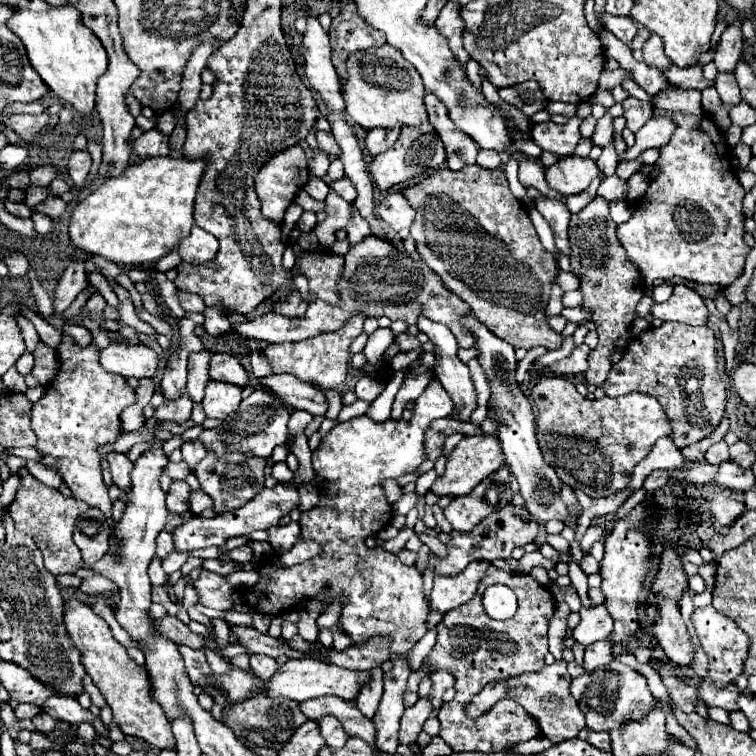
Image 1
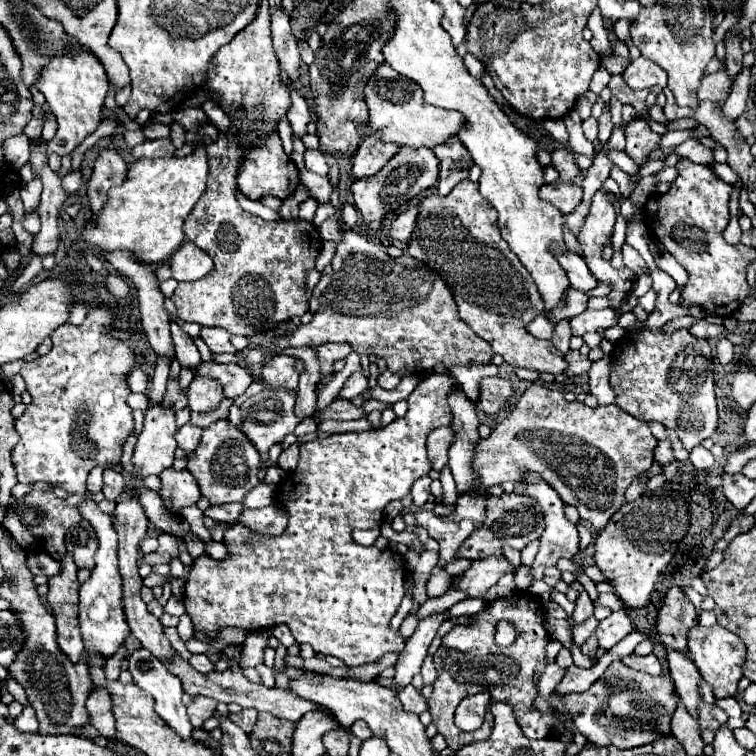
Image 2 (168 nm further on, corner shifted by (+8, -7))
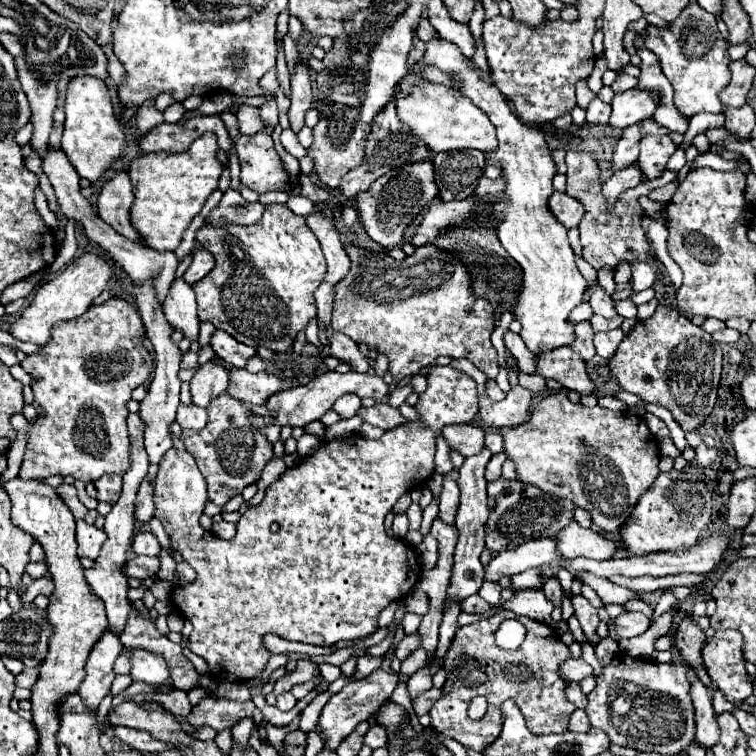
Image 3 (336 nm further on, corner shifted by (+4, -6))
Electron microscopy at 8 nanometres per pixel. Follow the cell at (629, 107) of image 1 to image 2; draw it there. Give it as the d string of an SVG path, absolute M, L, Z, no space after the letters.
M641 118L625 126L625 136L627 136L625 152L631 160L635 160L637 166L643 166L645 160L651 156L651 152L659 148L659 142L661 142L661 136L651 132L647 122Z

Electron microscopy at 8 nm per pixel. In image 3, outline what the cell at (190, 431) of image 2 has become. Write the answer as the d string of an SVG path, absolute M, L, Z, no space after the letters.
M179 405L177 423L189 431L201 431L207 425L207 411L199 409L197 405Z

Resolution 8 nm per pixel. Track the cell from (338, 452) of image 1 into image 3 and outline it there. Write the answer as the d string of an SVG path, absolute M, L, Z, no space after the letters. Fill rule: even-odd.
M449 365L435 367L427 375L427 389L419 395L415 409L419 421L407 421L385 431L381 439L353 435L343 441L325 441L317 453L305 457L301 465L287 469L267 487L265 499L241 515L237 535L229 541L203 531L199 525L208 493L205 477L199 473L195 459L187 451L167 451L153 483L155 517L169 533L173 549L197 571L193 583L173 589L171 603L193 623L187 647L209 663L217 679L247 681L255 677L269 659L261 643L265 633L277 633L285 639L309 645L335 645L339 641L369 637L379 627L379 613L415 587L419 573L415 549L409 543L387 537L383 519L401 495L421 487L423 481L433 475L437 435L441 429L451 423L473 423L477 415L475 381L465 373L453 371ZM273 521L281 525L277 533L269 529Z

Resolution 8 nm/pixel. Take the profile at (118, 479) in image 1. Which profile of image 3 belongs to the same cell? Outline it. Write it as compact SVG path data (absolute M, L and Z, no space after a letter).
M103 475L95 481L95 487L97 487L97 499L113 505L121 493L121 475Z

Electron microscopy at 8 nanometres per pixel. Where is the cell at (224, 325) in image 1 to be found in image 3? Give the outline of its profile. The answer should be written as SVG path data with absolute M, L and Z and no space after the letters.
M217 329L213 333L211 347L213 347L215 355L225 359L233 367L245 367L247 359L255 355L255 347L249 347L249 345L243 345L239 341L235 341L229 333L225 333L221 329Z

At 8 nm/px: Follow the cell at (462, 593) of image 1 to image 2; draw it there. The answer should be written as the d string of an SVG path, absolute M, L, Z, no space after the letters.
M505 556L503 558L483 558L479 562L473 562L471 568L457 578L457 586L459 590L465 590L471 598L481 598L491 586L497 584L497 580L511 572L515 574L519 570L519 566L513 566Z

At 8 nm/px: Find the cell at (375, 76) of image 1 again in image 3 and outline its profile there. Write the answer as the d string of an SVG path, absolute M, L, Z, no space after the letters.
M407 73L397 85L393 93L393 101L397 105L397 117L401 123L405 123L413 137L423 141L423 145L435 155L439 151L455 151L455 149L479 149L487 151L497 145L495 127L485 117L483 111L479 111L471 99L463 97L461 93L455 93L447 85L431 83L417 73Z

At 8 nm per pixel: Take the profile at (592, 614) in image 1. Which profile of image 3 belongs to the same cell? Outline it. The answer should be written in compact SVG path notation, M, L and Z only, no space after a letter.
M621 613L609 625L609 637L615 641L635 637L639 633L645 633L649 629L649 625L651 625L649 617L645 617L641 613Z

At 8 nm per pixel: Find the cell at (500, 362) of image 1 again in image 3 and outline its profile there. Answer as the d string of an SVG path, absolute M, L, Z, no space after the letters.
M571 521L571 525L563 527L555 537L557 553L561 559L575 559L575 557L587 557L587 559L609 559L613 557L617 543L601 537L599 533L591 529L583 529L577 521Z

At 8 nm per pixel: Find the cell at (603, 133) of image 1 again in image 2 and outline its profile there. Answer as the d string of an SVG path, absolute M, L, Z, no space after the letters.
M603 112L599 118L599 140L607 142L613 130L613 122L611 122L611 112Z

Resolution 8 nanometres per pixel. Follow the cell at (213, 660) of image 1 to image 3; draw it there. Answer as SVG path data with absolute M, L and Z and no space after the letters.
M249 717L237 721L237 723L233 725L233 729L231 729L231 731L233 731L233 739L235 739L241 747L245 747L247 741L249 741L249 735L251 735L251 731L253 731L253 727L255 727L255 723L253 723L253 719L249 719Z

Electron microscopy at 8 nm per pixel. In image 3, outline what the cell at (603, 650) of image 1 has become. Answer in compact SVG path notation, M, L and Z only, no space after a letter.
M573 595L571 601L573 601L573 607L575 607L575 617L581 623L581 629L585 633L585 637L591 639L591 643L597 643L599 641L599 635L597 635L597 623L599 623L597 609L583 595Z

